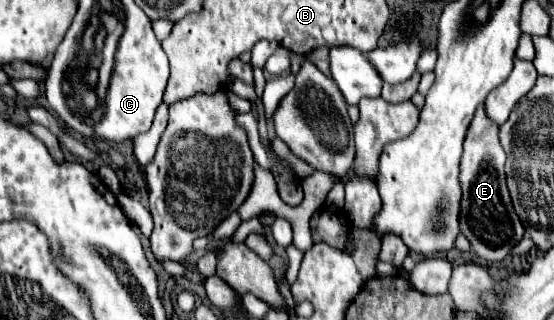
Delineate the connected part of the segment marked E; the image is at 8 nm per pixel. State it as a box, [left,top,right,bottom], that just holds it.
[460,106,524,260]

